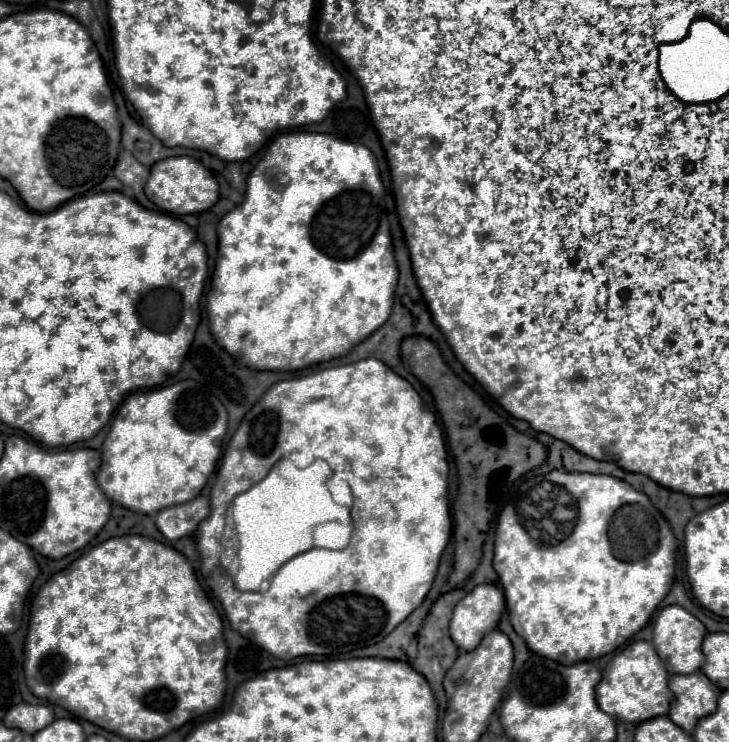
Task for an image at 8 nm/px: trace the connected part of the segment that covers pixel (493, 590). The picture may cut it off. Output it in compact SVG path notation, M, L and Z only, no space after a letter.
M476 585L454 607L450 621L452 641L464 651L478 647L482 637L498 627L504 605L504 595L498 585Z

